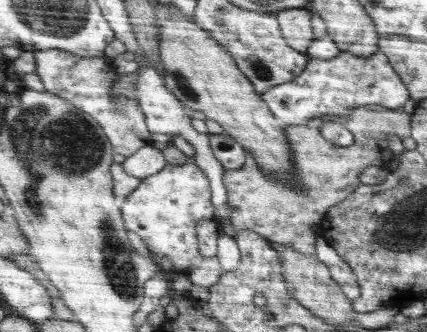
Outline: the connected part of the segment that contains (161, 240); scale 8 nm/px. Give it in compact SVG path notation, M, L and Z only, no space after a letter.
M193 159L179 164L167 164L163 170L143 178L131 195L122 200L124 227L139 235L158 263L167 257L177 271L193 269L201 259L196 225L214 217L212 190L208 176Z

